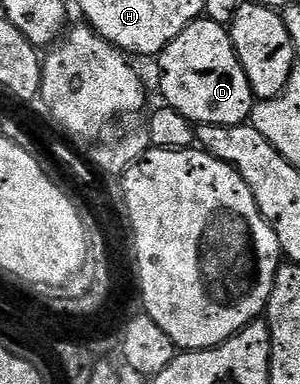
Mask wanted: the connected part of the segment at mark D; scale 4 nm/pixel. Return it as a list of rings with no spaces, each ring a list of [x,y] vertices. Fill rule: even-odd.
[[[209,18],[194,20],[160,54],[162,96],[172,110],[184,114],[191,124],[236,126],[247,123],[256,103],[248,74],[236,58],[227,25]]]

